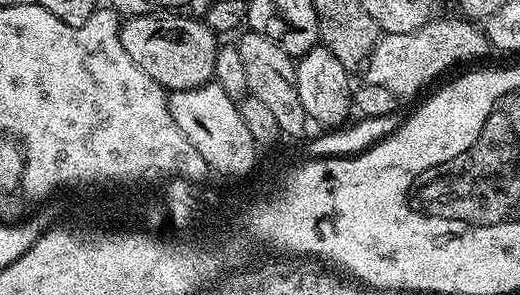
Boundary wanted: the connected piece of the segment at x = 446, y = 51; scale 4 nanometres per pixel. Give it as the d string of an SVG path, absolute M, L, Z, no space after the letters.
M456 18L432 19L411 33L382 34L364 64L364 82L384 85L399 99L405 99L417 94L449 67L461 61L479 59L489 53L491 48L484 30L470 20Z

